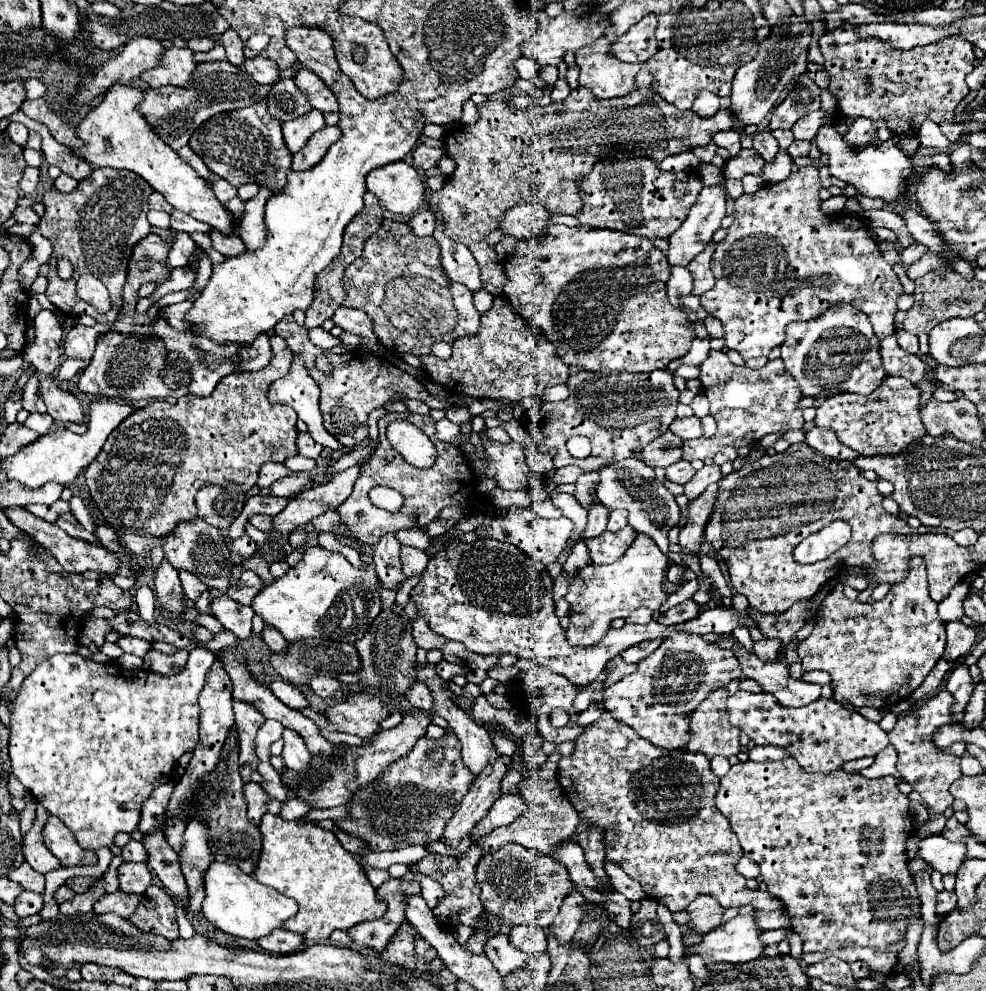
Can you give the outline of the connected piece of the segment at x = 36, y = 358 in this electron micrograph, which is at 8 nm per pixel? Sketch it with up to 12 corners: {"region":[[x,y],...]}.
{"region":[[51,311],[33,321],[35,343],[23,353],[39,373],[61,363],[63,327]]}

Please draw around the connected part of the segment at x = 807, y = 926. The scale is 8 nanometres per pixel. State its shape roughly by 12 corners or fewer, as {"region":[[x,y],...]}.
{"region":[[733,765],[715,797],[803,961],[889,975],[921,909],[895,777]]}

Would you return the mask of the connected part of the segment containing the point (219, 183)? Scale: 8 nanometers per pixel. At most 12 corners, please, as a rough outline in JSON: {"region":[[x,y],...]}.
{"region":[[217,179],[213,190],[219,201],[229,201],[237,189]]}

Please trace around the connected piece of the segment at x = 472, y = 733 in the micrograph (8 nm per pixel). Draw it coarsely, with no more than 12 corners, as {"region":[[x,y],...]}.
{"region":[[415,661],[417,681],[433,689],[433,713],[463,745],[463,763],[479,775],[497,759],[487,729],[449,697],[433,663]]}

